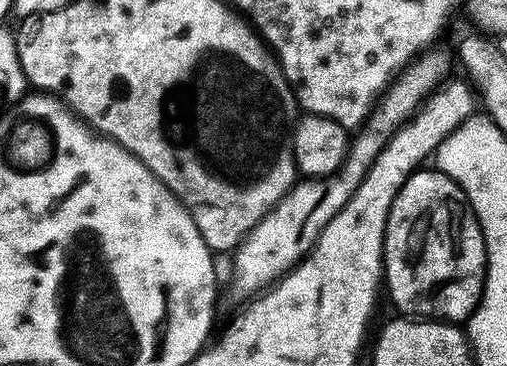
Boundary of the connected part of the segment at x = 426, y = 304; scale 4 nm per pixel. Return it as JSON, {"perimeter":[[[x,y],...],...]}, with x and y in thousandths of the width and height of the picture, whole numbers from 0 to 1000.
{"perimeter":[[[830,459],[811,475],[785,525],[765,582],[757,626],[757,746],[761,803],[773,811],[797,863],[842,863],[907,885],[935,855],[955,795],[955,743],[963,732],[963,691],[947,631],[947,604],[923,560],[913,519],[880,475],[858,459]]]}

